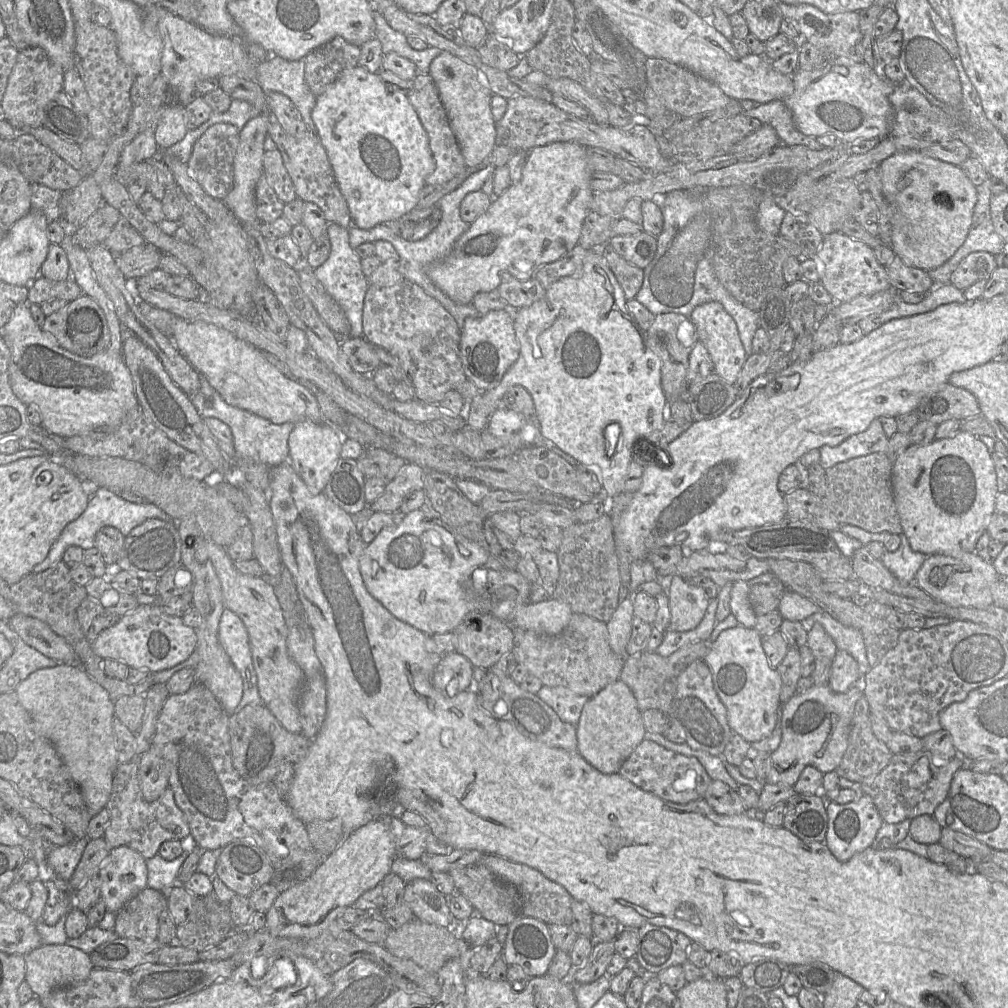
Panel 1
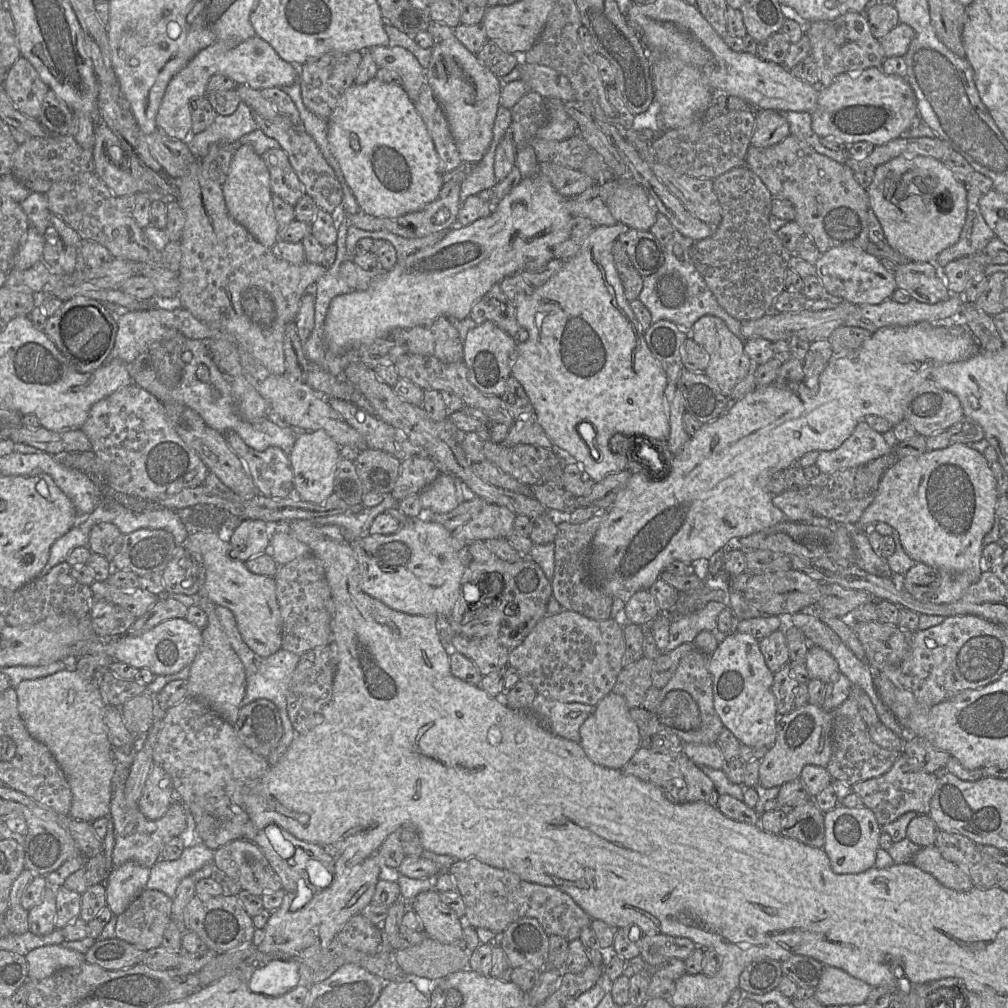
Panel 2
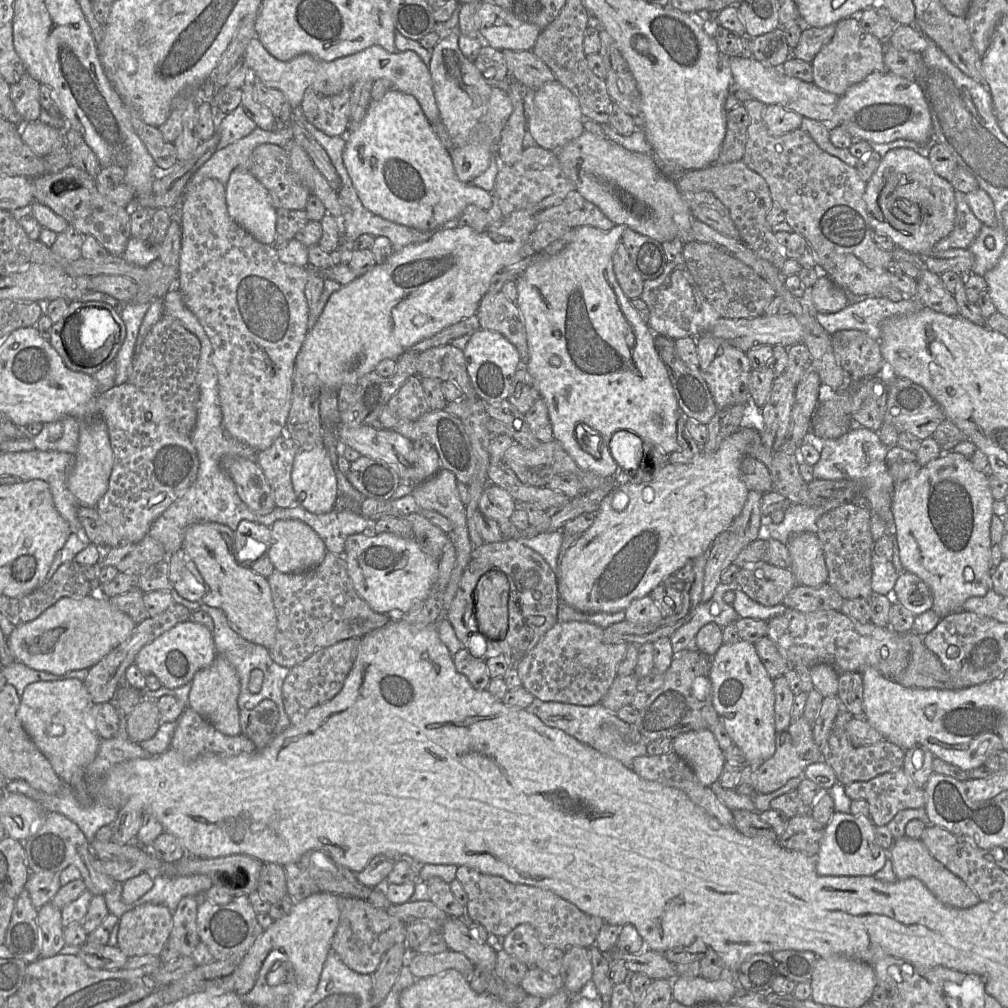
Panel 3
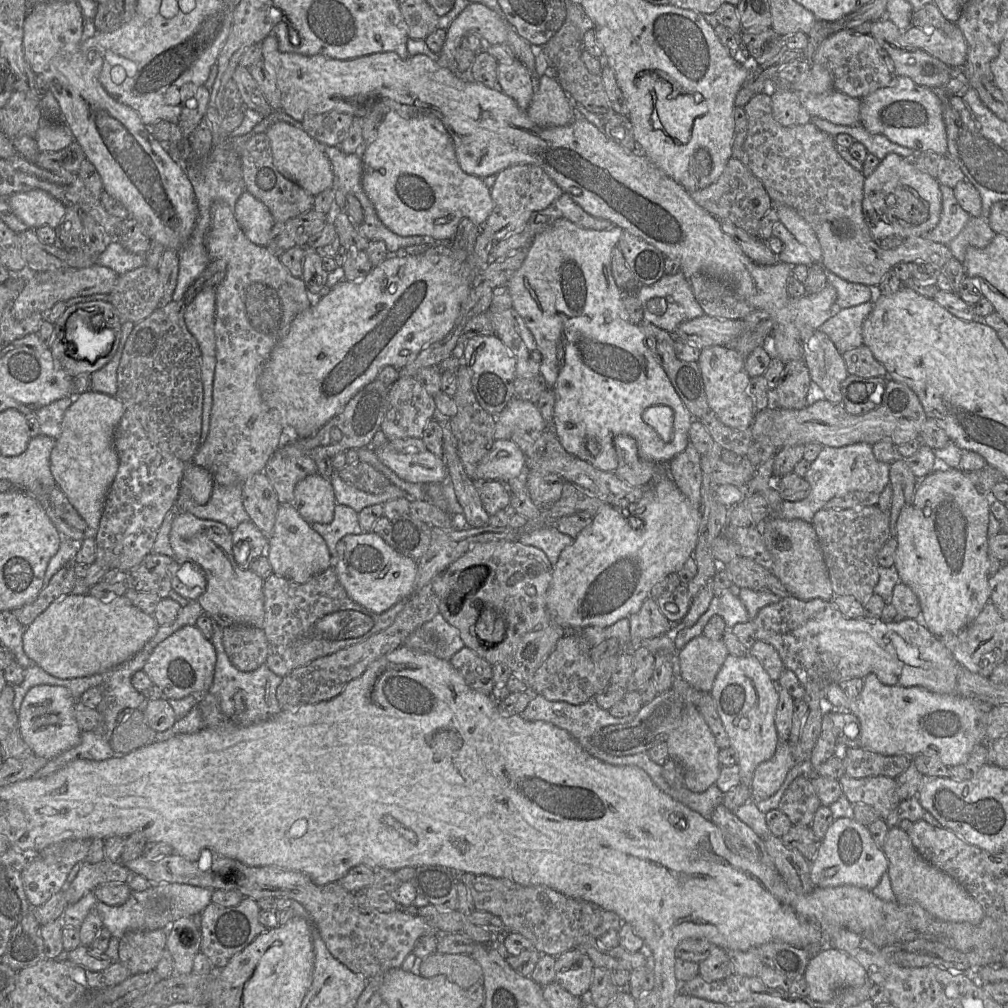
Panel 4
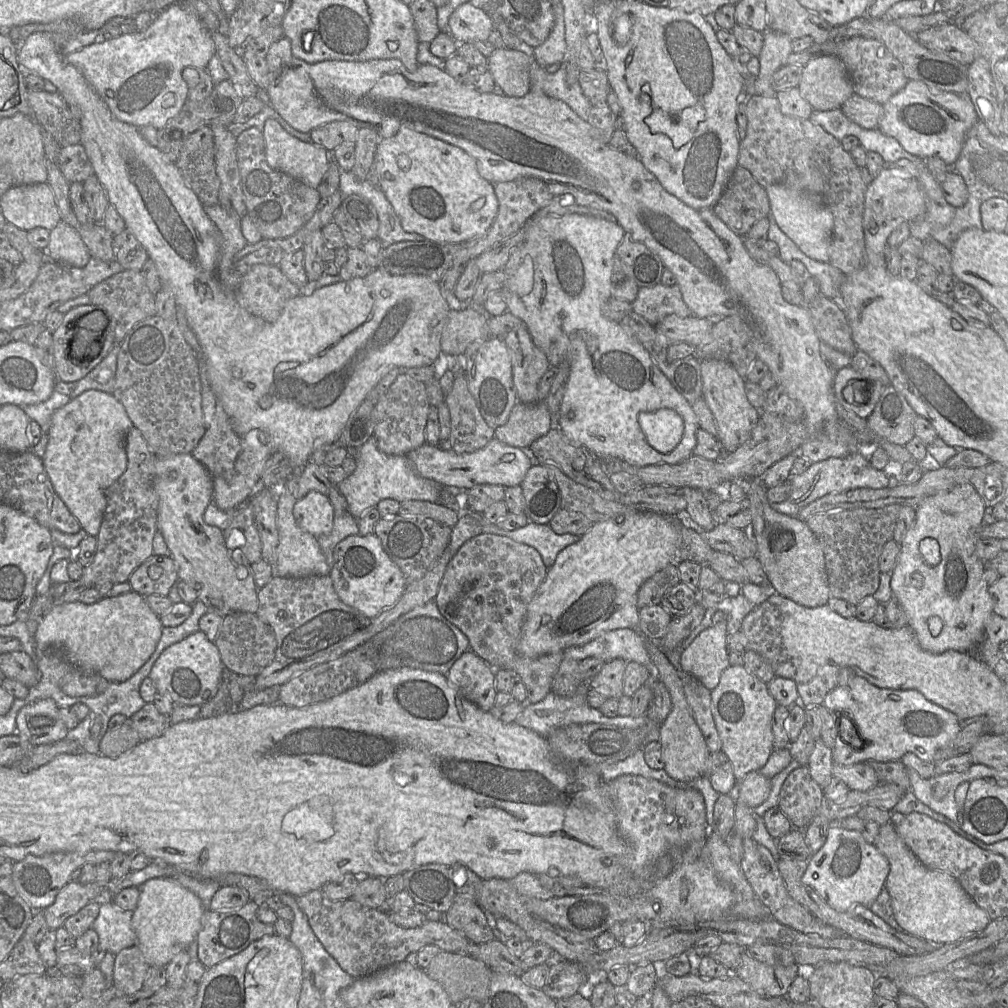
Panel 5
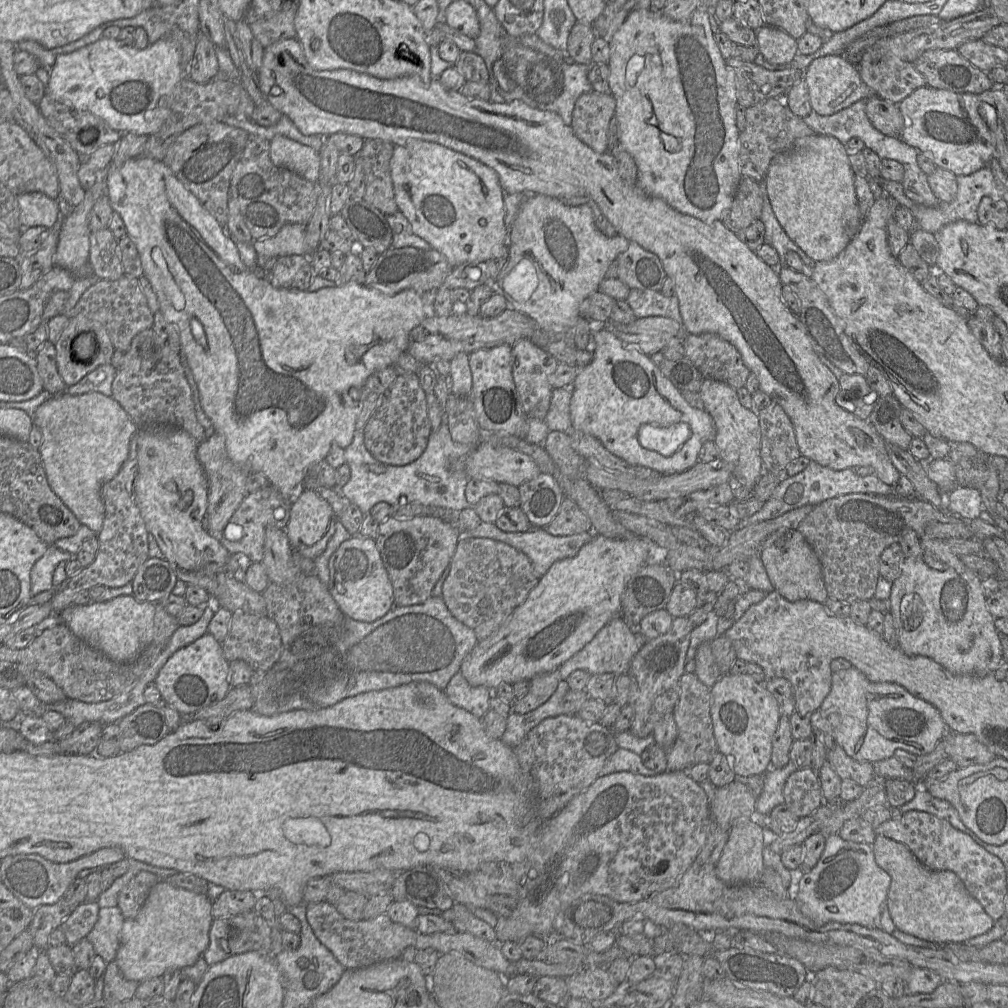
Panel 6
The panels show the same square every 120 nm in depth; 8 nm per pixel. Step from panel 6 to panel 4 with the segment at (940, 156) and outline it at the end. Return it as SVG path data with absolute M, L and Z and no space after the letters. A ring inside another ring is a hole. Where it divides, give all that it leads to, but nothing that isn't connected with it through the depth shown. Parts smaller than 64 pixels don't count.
M898 76L894 86L876 90L861 99L860 125L872 134L883 135L893 143L917 152L947 155L947 137L941 101L935 90Z

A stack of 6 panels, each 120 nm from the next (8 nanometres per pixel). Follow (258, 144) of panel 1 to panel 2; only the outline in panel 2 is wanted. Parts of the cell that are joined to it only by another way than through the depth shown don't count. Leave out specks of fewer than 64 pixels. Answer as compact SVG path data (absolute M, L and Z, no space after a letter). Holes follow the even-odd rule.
M242 144L236 150L222 189L230 216L245 227L259 243L272 248L279 237L272 203L270 174L265 162L251 145Z

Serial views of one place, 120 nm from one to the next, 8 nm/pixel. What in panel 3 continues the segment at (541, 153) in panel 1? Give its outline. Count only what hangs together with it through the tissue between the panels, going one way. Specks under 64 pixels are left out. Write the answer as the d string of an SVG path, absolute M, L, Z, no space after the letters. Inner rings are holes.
M517 210L503 218L500 222L495 222L495 224L489 226L482 232L477 232L469 226L443 227L435 231L432 237L425 242L411 244L405 246L402 250L394 251L383 264L376 264L370 271L359 276L351 283L342 286L330 296L321 316L314 327L308 331L306 338L303 341L302 348L297 355L295 362L295 375L305 376L305 385L318 386L320 387L320 392L322 386L328 386L338 390L342 385L353 383L363 375L374 371L378 363L383 359L397 360L416 343L475 315L481 299L488 292L488 288L494 275L505 270L507 266L517 263L520 260L520 249L536 229L537 225L538 222L536 220L536 215L533 215L526 210Z

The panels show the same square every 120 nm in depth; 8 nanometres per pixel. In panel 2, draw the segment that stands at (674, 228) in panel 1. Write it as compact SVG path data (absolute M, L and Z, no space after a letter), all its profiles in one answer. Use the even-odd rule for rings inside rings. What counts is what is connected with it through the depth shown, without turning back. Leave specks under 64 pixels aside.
M678 230L673 231L670 240L663 246L664 263L655 273L643 277L643 288L638 299L650 311L652 324L660 320L668 320L690 335L693 325L698 319L711 315L722 319L728 329L741 339L741 321L730 316L719 305L691 261L689 250L694 242L683 236Z

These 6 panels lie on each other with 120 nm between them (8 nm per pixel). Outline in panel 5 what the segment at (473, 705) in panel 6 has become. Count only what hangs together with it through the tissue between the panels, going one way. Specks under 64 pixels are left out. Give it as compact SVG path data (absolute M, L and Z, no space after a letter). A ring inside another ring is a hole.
M471 649L463 652L446 674L452 687L483 711L489 711L494 706L498 692L495 676L495 669Z

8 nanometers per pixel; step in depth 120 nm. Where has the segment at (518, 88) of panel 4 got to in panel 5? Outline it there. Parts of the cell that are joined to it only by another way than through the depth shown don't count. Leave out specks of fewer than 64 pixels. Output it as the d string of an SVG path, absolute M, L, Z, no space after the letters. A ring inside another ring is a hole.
M497 48L488 57L487 67L495 84L506 96L522 97L531 89L529 72L532 61L531 50Z

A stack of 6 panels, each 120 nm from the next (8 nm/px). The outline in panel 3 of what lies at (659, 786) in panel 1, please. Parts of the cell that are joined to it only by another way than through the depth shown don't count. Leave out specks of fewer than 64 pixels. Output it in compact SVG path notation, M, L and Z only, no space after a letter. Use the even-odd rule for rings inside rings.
M675 751L658 756L639 756L633 759L632 770L641 778L656 781L665 786L674 787L684 792L690 800L702 808L710 816L714 817L720 824L734 826L732 811L718 799L710 787L703 786L696 778L688 763Z

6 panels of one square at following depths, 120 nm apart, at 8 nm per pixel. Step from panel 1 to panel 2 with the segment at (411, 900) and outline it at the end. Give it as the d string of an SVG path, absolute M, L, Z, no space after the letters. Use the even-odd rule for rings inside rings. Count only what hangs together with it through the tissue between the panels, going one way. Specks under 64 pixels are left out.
M431 889L418 894L409 902L410 908L419 917L428 937L444 944L461 944L463 927L460 918L442 903L439 892Z

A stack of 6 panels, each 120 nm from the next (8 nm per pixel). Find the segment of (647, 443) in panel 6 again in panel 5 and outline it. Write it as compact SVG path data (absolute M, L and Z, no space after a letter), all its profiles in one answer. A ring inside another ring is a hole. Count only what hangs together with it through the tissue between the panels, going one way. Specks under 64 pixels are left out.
M672 409L641 412L638 423L648 444L662 454L673 451L684 432L682 418Z

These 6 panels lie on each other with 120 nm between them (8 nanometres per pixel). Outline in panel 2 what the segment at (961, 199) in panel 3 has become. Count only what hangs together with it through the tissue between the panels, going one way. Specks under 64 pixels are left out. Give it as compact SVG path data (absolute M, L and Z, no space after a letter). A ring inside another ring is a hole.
M967 185L966 188L967 215L965 224L959 240L951 247L943 250L933 262L939 269L944 268L954 260L982 252L995 236L980 212L979 199L982 193L974 186Z

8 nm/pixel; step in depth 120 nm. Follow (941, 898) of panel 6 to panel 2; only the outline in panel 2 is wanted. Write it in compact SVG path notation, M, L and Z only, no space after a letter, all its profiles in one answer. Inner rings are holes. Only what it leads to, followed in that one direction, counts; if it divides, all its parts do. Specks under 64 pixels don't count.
M935 845L921 847L911 863L931 874L947 888L965 892L974 887L970 876L956 864L946 860Z

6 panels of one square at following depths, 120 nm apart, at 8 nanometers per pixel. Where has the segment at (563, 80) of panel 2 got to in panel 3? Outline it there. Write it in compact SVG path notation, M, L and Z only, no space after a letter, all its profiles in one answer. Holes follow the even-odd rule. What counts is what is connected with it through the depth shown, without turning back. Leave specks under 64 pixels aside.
M501 51L507 63L511 78L523 84L530 91L535 91L545 83L555 81L550 68L532 51Z

